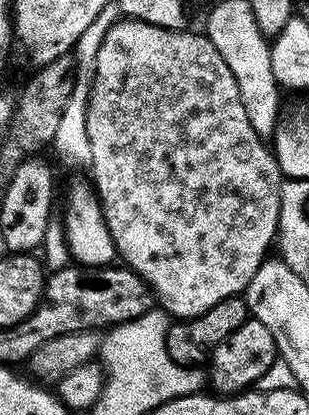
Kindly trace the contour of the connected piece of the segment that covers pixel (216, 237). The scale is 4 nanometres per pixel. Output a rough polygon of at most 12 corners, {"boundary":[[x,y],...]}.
{"boundary":[[124,17],[89,171],[175,320],[242,295],[285,179],[202,33]]}

